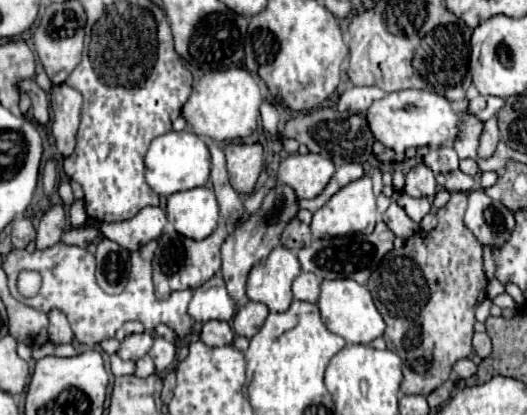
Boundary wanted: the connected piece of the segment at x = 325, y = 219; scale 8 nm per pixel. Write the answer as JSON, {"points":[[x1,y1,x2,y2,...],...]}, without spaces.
{"points":[[363,174,359,180,349,182,345,188,341,188,337,194,329,198,329,202,319,208,313,214,311,232,313,238,331,238,331,236,343,236,347,232,373,232,377,222,377,208,375,208,375,194,371,188,371,178]]}

